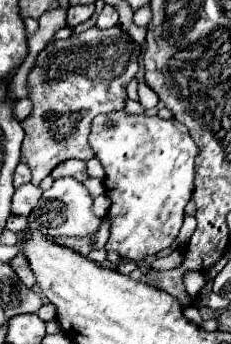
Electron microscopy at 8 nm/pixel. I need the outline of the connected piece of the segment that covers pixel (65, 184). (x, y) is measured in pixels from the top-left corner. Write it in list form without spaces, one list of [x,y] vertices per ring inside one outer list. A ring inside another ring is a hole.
[[[59,178],[53,182],[53,186],[43,192],[39,204],[35,206],[35,210],[31,212],[29,220],[29,230],[37,230],[43,232],[45,236],[91,236],[99,230],[101,220],[91,212],[91,204],[93,198],[89,196],[87,188],[77,182],[75,178]]]

